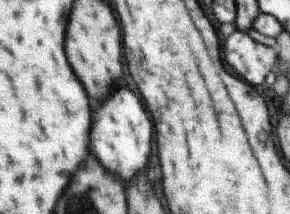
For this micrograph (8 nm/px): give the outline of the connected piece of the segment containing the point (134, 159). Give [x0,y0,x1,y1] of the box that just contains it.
[90,81,152,181]

